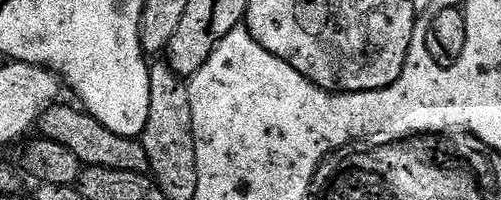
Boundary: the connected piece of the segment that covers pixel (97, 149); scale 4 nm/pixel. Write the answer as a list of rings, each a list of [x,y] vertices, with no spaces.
[[[58,102],[41,115],[39,121],[40,135],[51,142],[59,142],[59,146],[67,146],[75,158],[81,160],[85,168],[106,168],[107,170],[123,170],[131,174],[149,172],[147,150],[143,150],[140,139],[115,134],[115,130],[107,130],[103,122],[99,122],[80,107],[68,108],[65,102]]]

